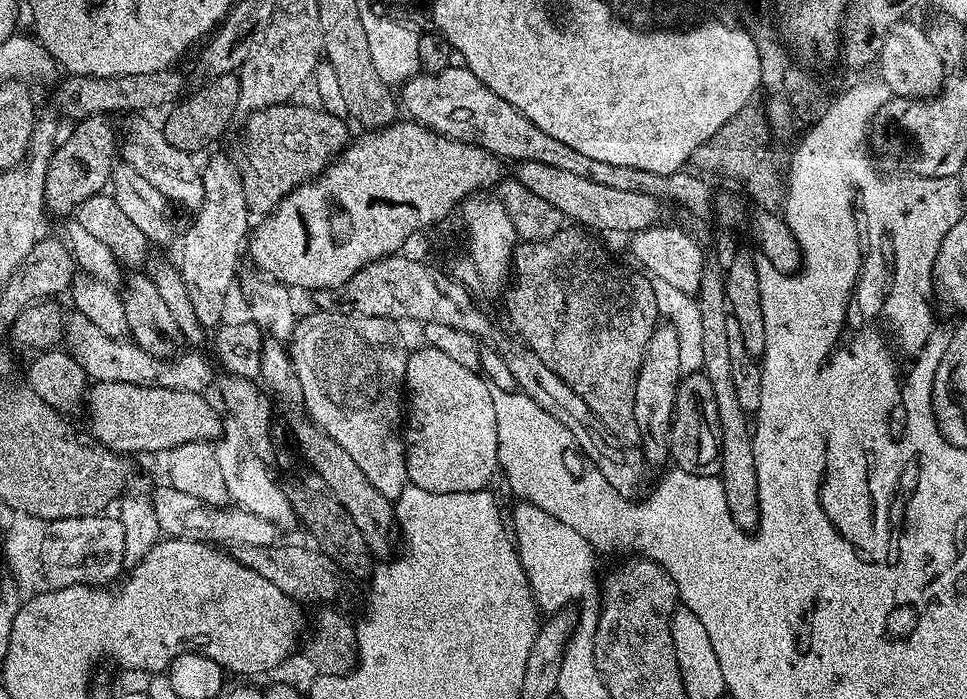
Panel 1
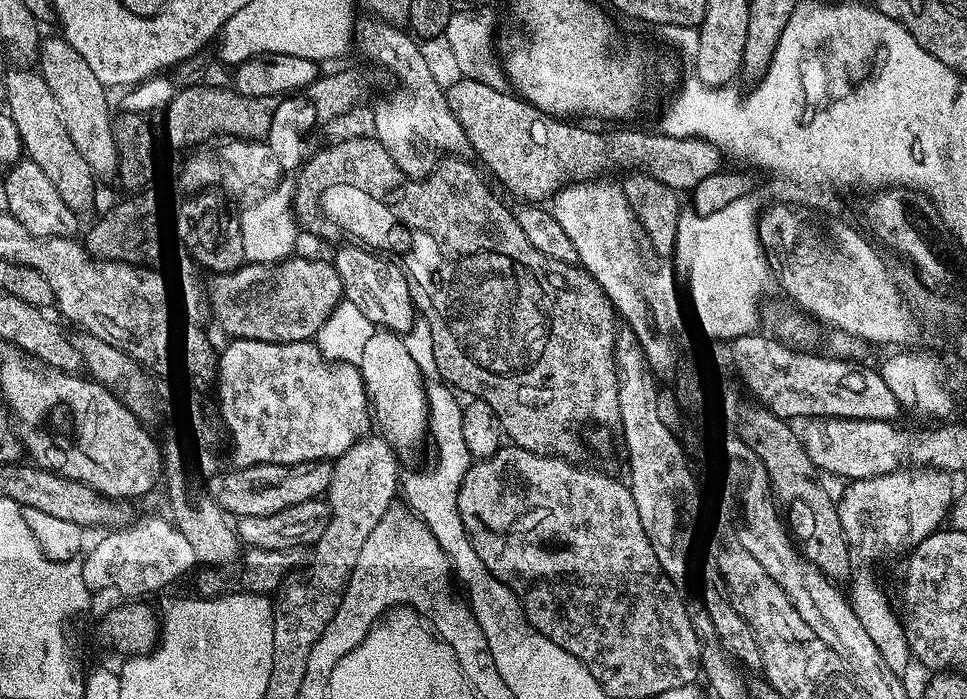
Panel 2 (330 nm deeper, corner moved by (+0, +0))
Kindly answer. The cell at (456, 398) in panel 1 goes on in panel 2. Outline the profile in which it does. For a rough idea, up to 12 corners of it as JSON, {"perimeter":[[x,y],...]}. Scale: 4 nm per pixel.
{"perimeter":[[373,331],[358,361],[393,449],[429,435],[428,393],[403,335]]}

